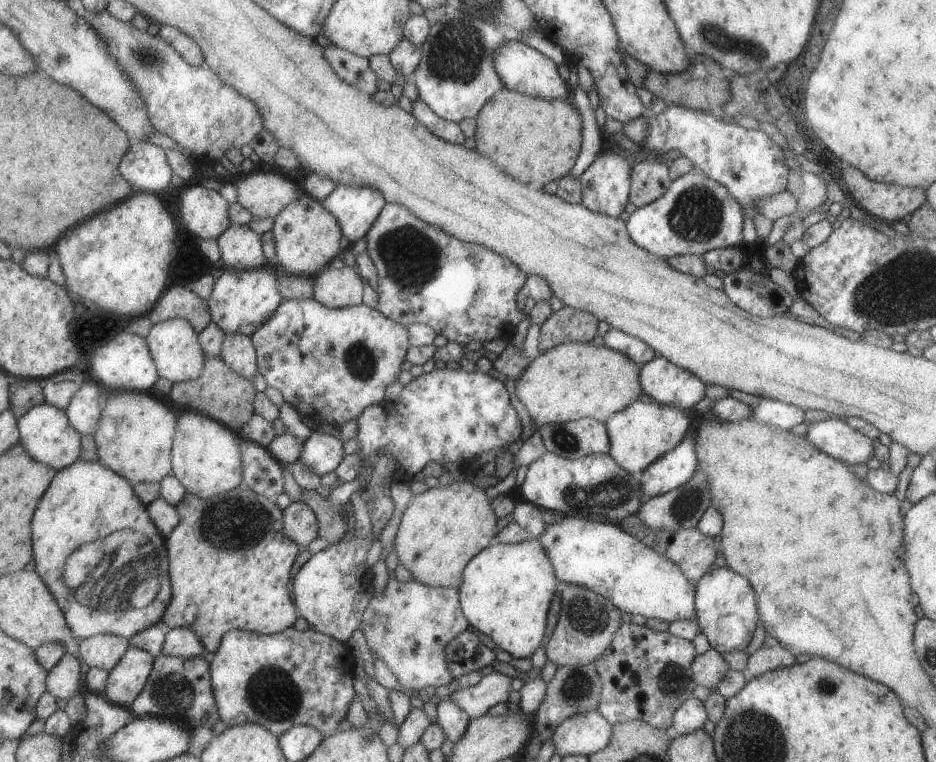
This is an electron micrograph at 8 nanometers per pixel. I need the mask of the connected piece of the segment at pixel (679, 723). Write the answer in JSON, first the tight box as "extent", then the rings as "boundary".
{"extent":[666,698,707,737],"boundary":[[[687,698],[675,712],[671,714],[671,726],[666,729],[667,735],[674,737],[690,734],[703,727],[707,718],[707,712],[703,706],[703,701]]]}

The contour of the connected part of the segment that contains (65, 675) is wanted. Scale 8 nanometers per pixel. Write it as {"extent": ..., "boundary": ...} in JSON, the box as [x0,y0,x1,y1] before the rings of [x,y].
{"extent":[46,652,83,700],"boundary":[[[64,652],[56,665],[46,672],[46,690],[55,698],[67,700],[83,691],[82,687],[79,687],[79,680],[81,680],[81,666],[77,658]]]}

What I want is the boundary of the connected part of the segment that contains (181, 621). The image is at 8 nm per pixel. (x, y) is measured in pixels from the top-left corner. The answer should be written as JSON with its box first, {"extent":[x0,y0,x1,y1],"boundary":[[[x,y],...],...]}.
{"extent":[161,485,301,657],"boundary":[[[242,485],[205,499],[186,493],[177,502],[176,510],[179,524],[165,539],[171,600],[161,616],[162,628],[186,627],[195,632],[208,657],[219,648],[220,638],[229,630],[271,635],[294,626],[298,611],[287,584],[291,565],[301,548],[283,534],[283,514],[273,499],[255,494]]]}

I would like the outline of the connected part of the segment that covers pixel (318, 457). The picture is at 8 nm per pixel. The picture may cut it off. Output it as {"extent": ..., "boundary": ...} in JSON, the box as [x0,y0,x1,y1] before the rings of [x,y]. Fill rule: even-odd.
{"extent":[298,431,344,477],"boundary":[[[314,431],[303,441],[298,460],[309,472],[321,477],[334,472],[344,456],[342,443],[337,438]]]}

